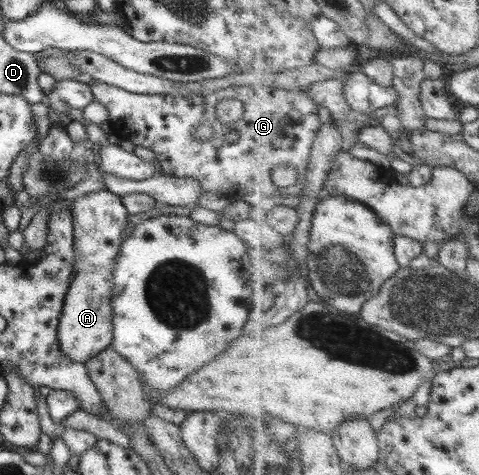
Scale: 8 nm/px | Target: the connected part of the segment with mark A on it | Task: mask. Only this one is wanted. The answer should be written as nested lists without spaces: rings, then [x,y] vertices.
[[[108,191],[89,192],[69,202],[72,219],[73,256],[75,275],[68,284],[56,330],[58,351],[71,362],[84,364],[103,348],[112,337],[110,278],[114,258],[121,246],[127,212],[119,197]]]

